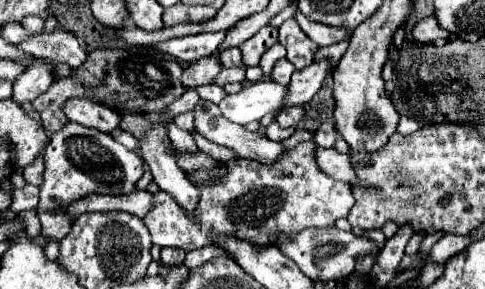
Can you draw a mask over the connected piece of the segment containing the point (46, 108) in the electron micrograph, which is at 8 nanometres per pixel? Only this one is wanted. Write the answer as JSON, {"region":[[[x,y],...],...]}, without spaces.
{"region":[[[56,81],[50,85],[46,93],[42,93],[32,101],[32,105],[42,117],[42,125],[48,131],[58,131],[62,129],[62,125],[68,123],[66,115],[62,113],[62,105],[70,97],[84,97],[82,87],[76,81]]]}

